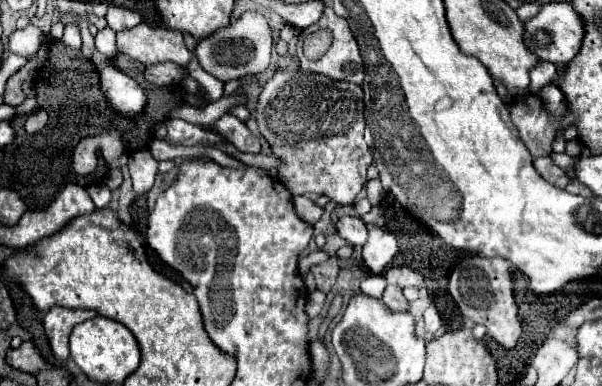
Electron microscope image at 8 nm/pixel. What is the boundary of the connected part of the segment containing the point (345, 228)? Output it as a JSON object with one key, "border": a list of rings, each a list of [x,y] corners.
{"border":[[[340,217],[336,221],[336,231],[342,239],[346,239],[354,247],[366,245],[366,225],[360,221],[360,217]]]}

